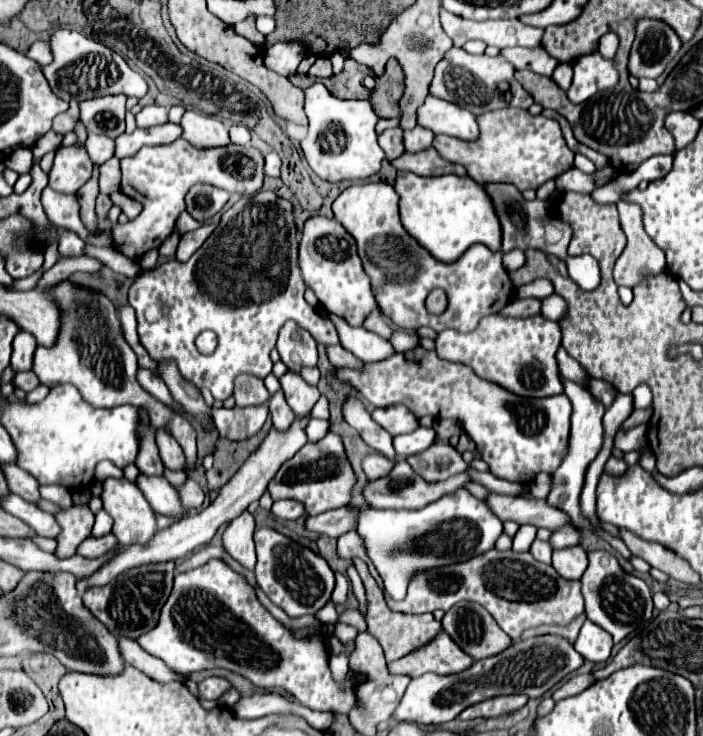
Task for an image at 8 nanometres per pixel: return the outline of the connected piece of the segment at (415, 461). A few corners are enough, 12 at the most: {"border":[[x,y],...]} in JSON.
{"border":[[449,443],[407,463],[425,481],[443,481],[469,465]]}

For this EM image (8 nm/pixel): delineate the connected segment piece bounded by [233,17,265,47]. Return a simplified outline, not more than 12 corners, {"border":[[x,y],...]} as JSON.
{"border":[[255,17],[237,23],[235,29],[241,37],[258,47],[265,36],[257,31]]}

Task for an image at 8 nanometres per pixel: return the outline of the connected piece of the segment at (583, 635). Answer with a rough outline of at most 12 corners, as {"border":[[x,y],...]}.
{"border":[[585,621],[575,649],[589,661],[603,663],[613,639],[599,625]]}

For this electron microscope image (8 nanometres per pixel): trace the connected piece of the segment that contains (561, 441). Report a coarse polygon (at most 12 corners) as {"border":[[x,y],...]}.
{"border":[[423,347],[337,371],[375,407],[457,419],[495,477],[567,455],[571,401]]}

